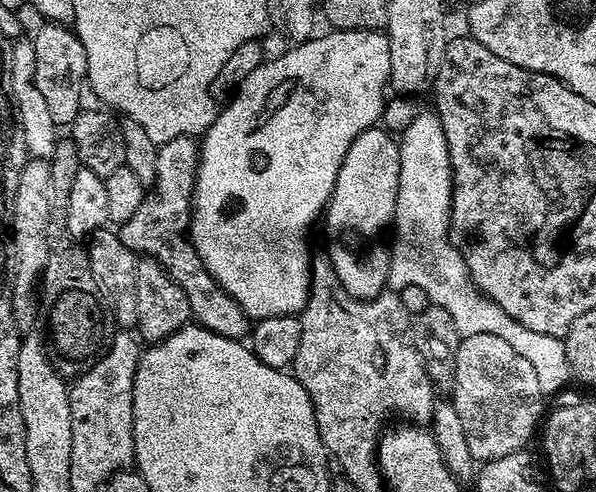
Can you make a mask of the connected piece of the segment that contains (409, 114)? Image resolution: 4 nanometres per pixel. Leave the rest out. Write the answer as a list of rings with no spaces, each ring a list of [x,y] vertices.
[[[395,96],[384,105],[381,124],[387,131],[399,136],[399,157],[397,202],[392,220],[395,244],[390,245],[391,265],[387,275],[387,288],[398,292],[406,286],[421,286],[429,294],[432,305],[449,310],[457,325],[460,337],[473,334],[497,334],[505,338],[521,358],[529,361],[537,373],[537,382],[544,397],[551,398],[572,379],[569,358],[565,358],[565,346],[558,336],[537,334],[529,326],[521,326],[501,306],[497,306],[476,288],[471,281],[463,255],[451,238],[451,163],[448,143],[445,140],[441,120],[433,110],[421,112],[415,117],[415,106],[405,96]]]

